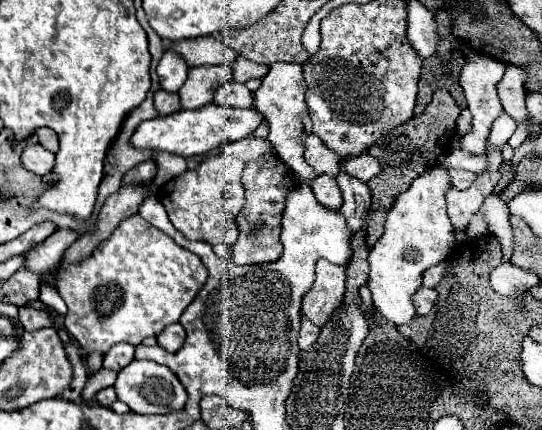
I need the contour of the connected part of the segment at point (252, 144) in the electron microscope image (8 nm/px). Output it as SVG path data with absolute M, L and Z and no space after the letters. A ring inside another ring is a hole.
M253 135L241 139L241 141L233 141L233 143L225 143L221 147L221 153L217 155L235 155L239 157L243 163L247 161L253 161L253 159L259 159L261 155L265 155L267 151L271 151L271 143L265 141L265 139L257 139Z

